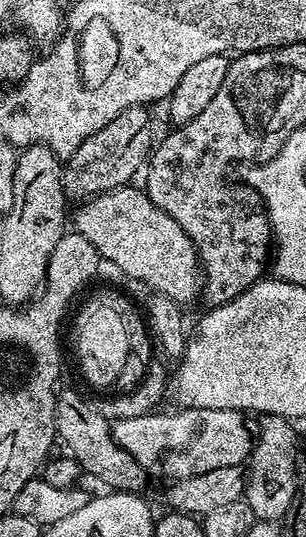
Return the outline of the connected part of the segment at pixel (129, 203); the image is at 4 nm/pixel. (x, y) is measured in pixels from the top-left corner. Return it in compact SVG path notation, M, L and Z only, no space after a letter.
M127 184L87 198L78 211L73 211L72 226L84 240L96 248L99 259L114 262L130 278L143 282L147 291L168 296L174 302L187 304L200 294L200 267L198 250L192 240L164 212L152 204L145 189L138 190L134 184Z

